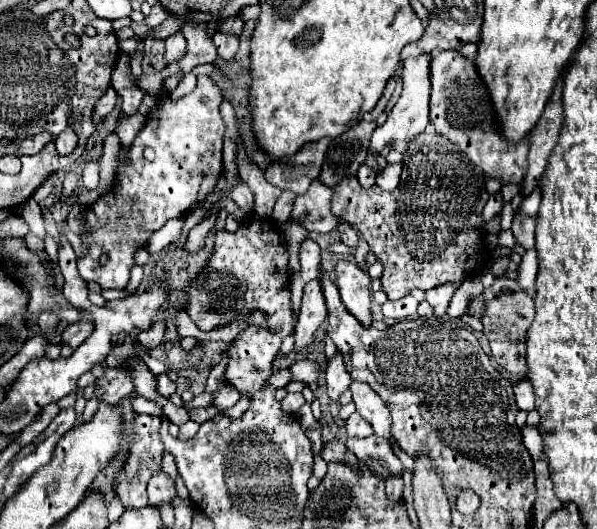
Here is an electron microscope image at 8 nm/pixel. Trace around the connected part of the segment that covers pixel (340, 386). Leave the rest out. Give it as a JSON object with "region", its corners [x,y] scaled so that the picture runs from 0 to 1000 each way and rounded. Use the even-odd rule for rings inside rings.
{"region":[[[561,669],[544,696],[544,722],[548,722],[548,745],[558,756],[568,756],[568,749],[585,733],[588,715],[581,711],[581,699],[575,696],[575,677]]]}

